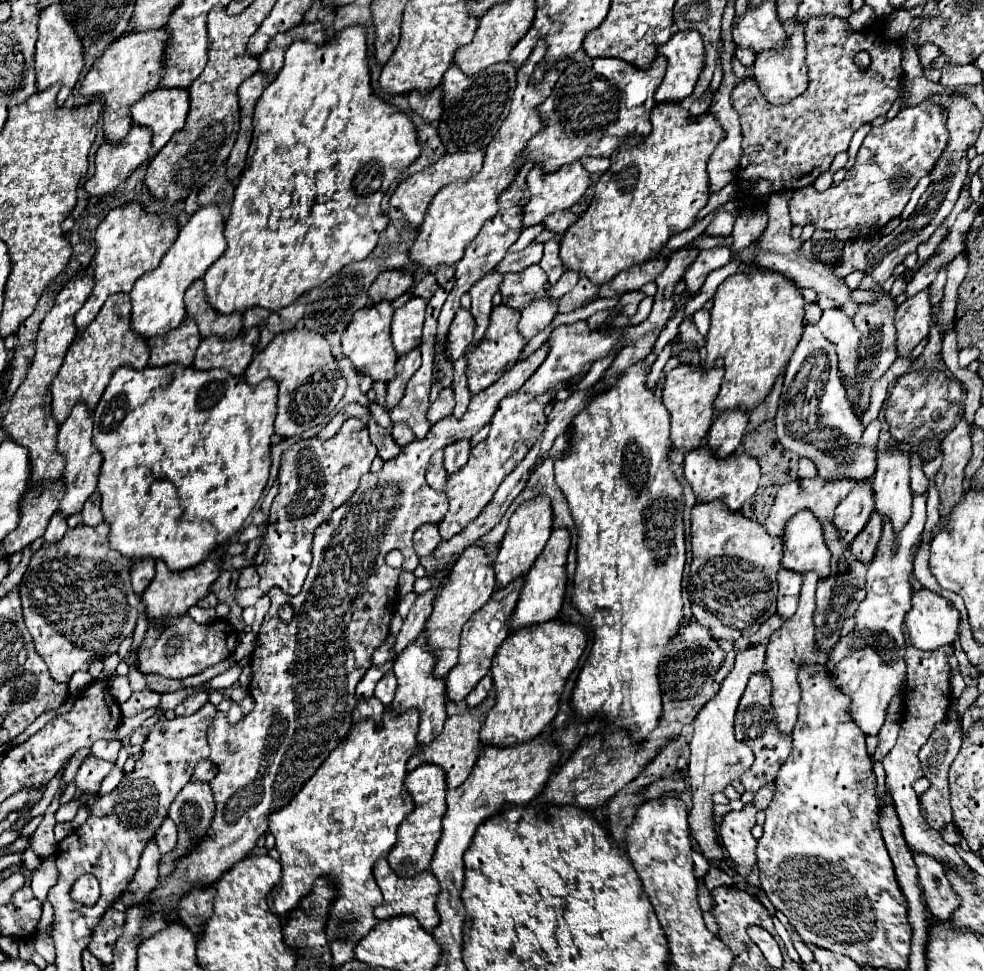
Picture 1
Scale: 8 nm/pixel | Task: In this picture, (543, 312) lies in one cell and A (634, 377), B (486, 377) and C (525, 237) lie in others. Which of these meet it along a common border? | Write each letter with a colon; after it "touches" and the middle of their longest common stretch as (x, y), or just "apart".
A: apart
B: touches (518, 329)
C: apart

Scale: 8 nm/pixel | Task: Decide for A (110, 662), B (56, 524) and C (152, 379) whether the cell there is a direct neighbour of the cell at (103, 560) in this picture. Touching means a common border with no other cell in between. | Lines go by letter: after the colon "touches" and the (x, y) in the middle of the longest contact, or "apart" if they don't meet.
A: touches (108, 655)
B: touches (58, 541)
C: touches (114, 549)

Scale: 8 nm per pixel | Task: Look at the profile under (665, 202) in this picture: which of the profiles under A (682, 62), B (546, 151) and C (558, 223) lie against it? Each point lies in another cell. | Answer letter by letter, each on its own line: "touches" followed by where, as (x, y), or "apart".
A: touches (667, 102)
B: touches (637, 135)
C: touches (571, 224)

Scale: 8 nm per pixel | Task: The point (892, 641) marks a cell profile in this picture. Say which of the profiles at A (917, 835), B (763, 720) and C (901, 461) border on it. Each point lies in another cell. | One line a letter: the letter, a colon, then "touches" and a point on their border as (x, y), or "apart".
A: touches (905, 666)
B: apart
C: touches (906, 521)

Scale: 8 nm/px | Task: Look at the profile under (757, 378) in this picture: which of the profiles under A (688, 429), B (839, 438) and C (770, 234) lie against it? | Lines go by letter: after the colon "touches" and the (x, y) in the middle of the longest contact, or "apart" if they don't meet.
A: touches (721, 380)
B: touches (795, 348)
C: touches (783, 275)

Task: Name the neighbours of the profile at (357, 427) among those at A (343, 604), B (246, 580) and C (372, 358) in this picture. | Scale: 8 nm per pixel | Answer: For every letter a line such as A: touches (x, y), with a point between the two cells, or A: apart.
A: touches (311, 542)
B: touches (257, 573)
C: apart

